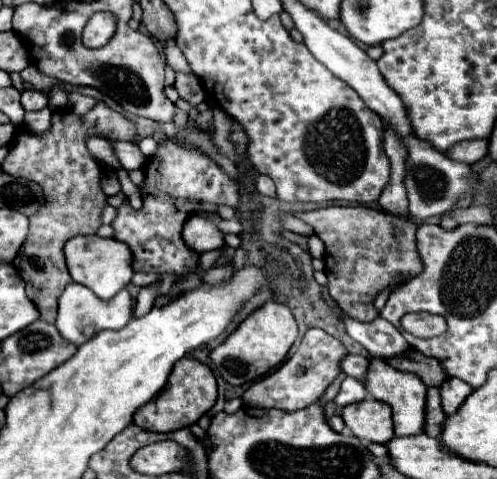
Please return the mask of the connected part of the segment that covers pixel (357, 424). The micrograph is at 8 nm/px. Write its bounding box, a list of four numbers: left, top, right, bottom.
[340,400,394,444]

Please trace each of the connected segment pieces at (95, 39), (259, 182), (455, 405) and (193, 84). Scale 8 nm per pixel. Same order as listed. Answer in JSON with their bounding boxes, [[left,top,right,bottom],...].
[[82,14,116,48],[256,174,276,198],[440,378,472,416],[176,74,206,106]]

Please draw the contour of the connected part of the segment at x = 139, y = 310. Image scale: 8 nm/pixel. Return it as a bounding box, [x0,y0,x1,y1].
[133,282,160,317]

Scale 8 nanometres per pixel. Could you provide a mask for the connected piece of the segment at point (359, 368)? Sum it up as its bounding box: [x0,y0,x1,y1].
[342,354,370,382]

